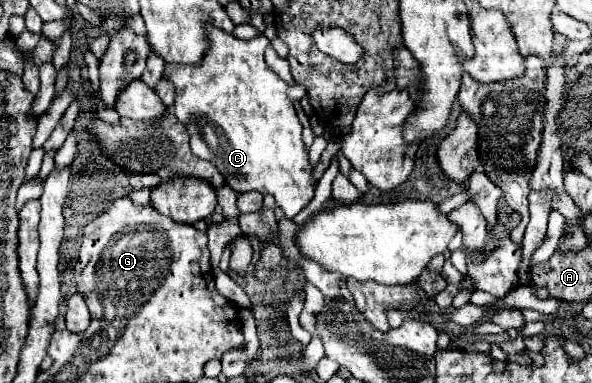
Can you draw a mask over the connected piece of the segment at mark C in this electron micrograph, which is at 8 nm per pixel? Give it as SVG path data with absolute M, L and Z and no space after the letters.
M208 25L210 47L202 65L166 65L164 77L176 87L174 115L186 123L190 131L190 145L196 157L210 161L224 175L224 183L238 193L258 191L262 195L274 195L276 205L288 219L298 215L314 197L316 179L312 177L314 165L308 159L306 145L302 141L302 123L294 109L294 99L304 97L300 85L290 87L280 79L264 61L264 49L270 43L264 35L240 41L230 33L224 33Z

